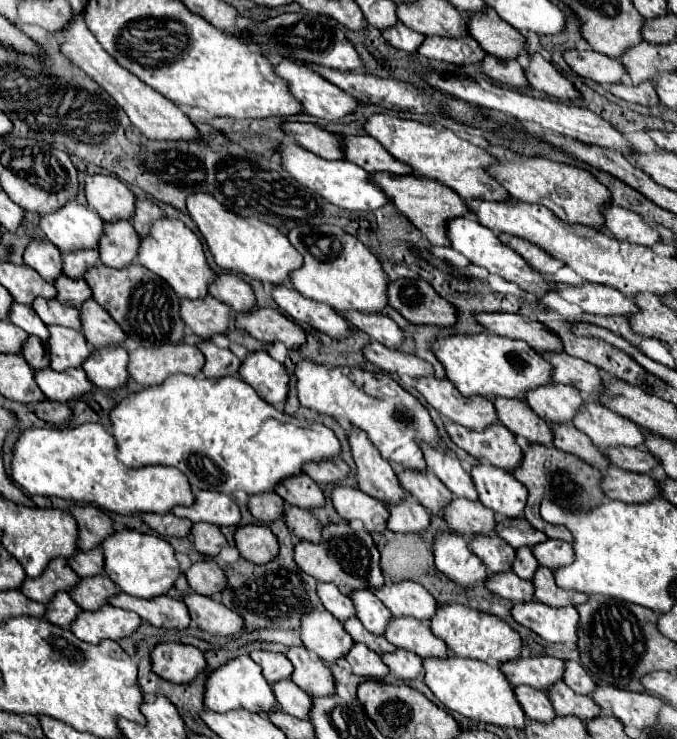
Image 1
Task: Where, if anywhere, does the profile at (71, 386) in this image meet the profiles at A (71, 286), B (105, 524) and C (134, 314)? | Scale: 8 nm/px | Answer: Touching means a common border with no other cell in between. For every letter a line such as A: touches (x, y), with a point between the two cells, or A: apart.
A: apart
B: apart
C: apart

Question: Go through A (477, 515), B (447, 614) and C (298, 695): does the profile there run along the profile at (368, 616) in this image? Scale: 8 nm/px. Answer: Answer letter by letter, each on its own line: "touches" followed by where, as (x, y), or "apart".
A: apart
B: apart
C: apart

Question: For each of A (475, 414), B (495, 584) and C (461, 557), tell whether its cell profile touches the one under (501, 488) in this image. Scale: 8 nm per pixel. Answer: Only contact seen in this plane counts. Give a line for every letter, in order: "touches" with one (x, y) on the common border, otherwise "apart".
A: apart
B: apart
C: apart

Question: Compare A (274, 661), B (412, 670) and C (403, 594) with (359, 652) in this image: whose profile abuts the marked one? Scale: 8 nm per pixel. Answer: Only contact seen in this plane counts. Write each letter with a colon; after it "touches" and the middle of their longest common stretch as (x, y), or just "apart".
A: apart
B: touches (384, 663)
C: apart

